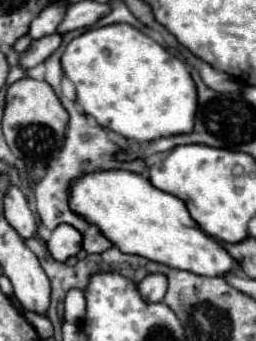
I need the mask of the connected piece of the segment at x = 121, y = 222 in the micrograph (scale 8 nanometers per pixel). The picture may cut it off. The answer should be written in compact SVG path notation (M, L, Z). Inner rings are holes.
M96 171L76 179L70 187L70 209L88 223L100 227L122 253L134 253L150 261L184 269L196 275L224 277L240 269L238 261L190 217L184 201L156 189L144 175L132 171Z

